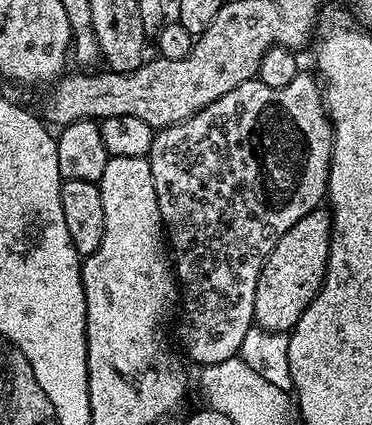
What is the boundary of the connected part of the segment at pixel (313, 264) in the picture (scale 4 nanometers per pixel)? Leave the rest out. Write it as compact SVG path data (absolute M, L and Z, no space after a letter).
M324 207L308 212L287 234L279 238L275 250L265 259L255 290L255 324L267 331L290 333L299 322L303 310L319 294L325 281L325 267L329 257L329 239L333 233L333 217Z

